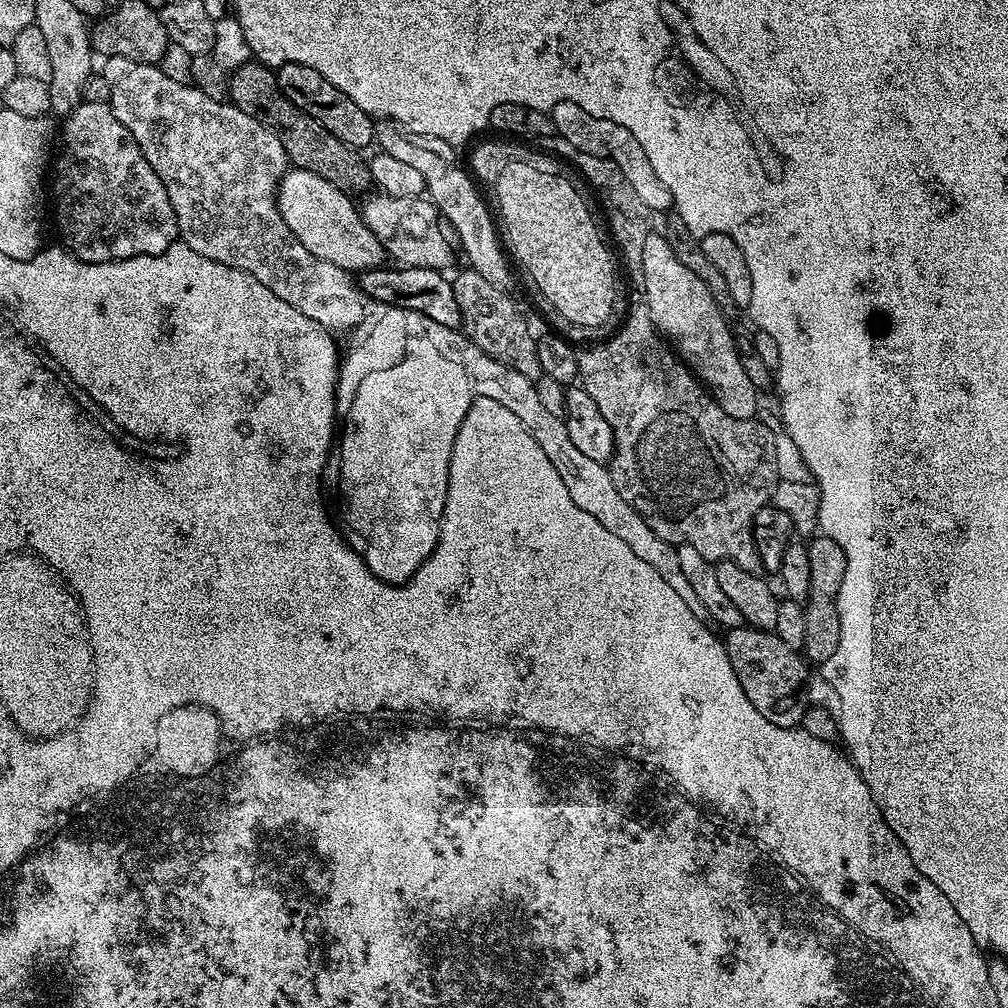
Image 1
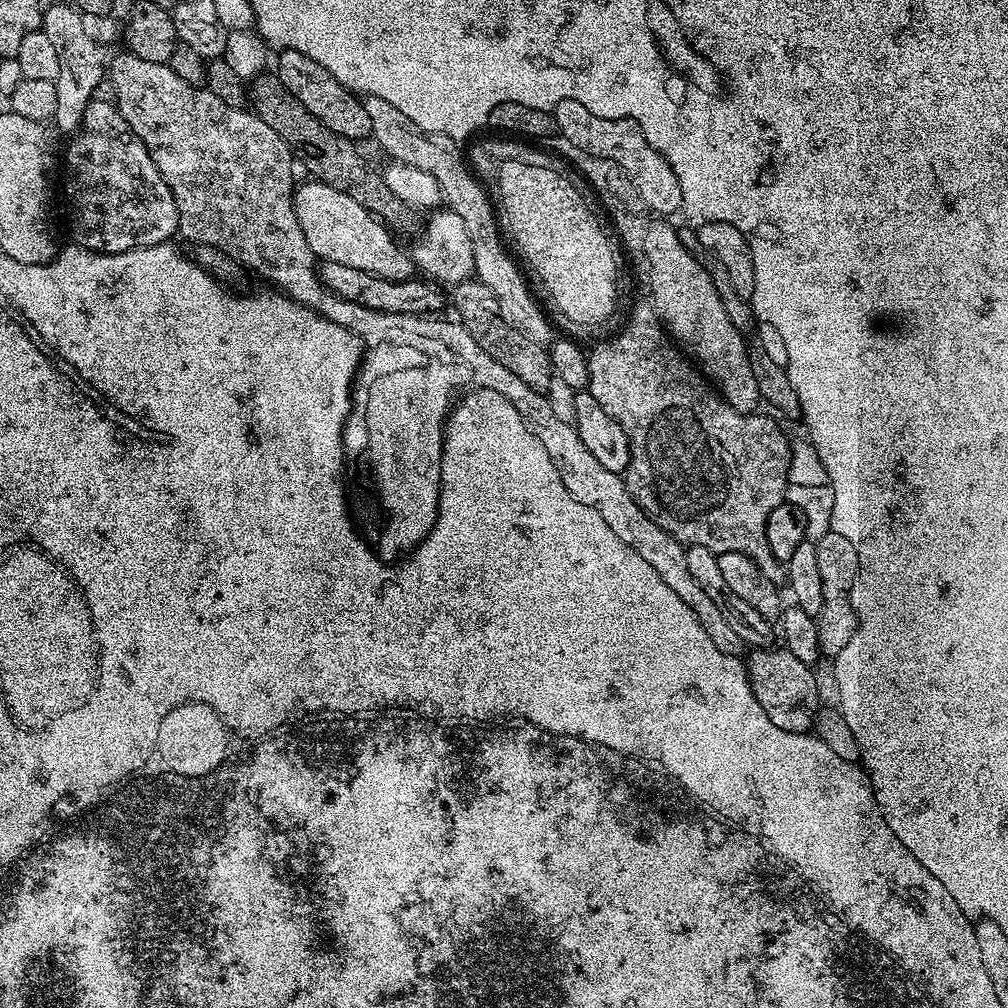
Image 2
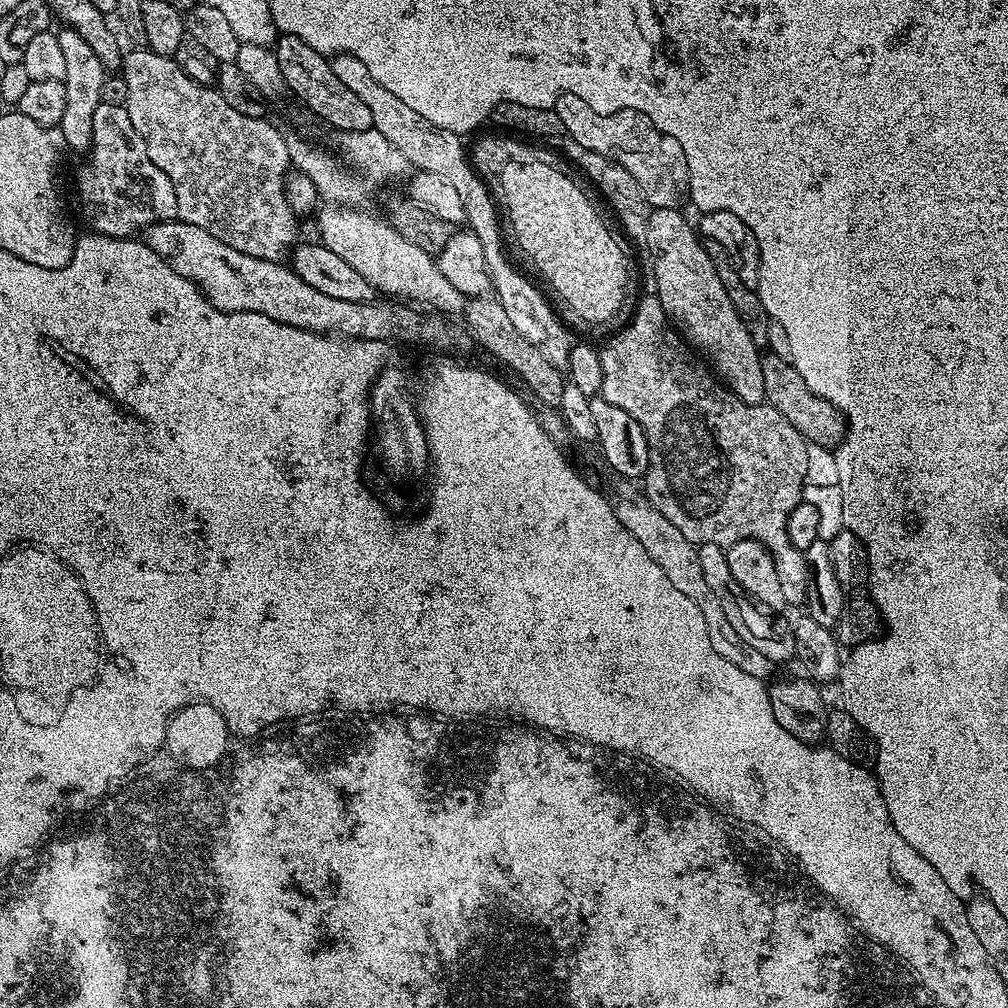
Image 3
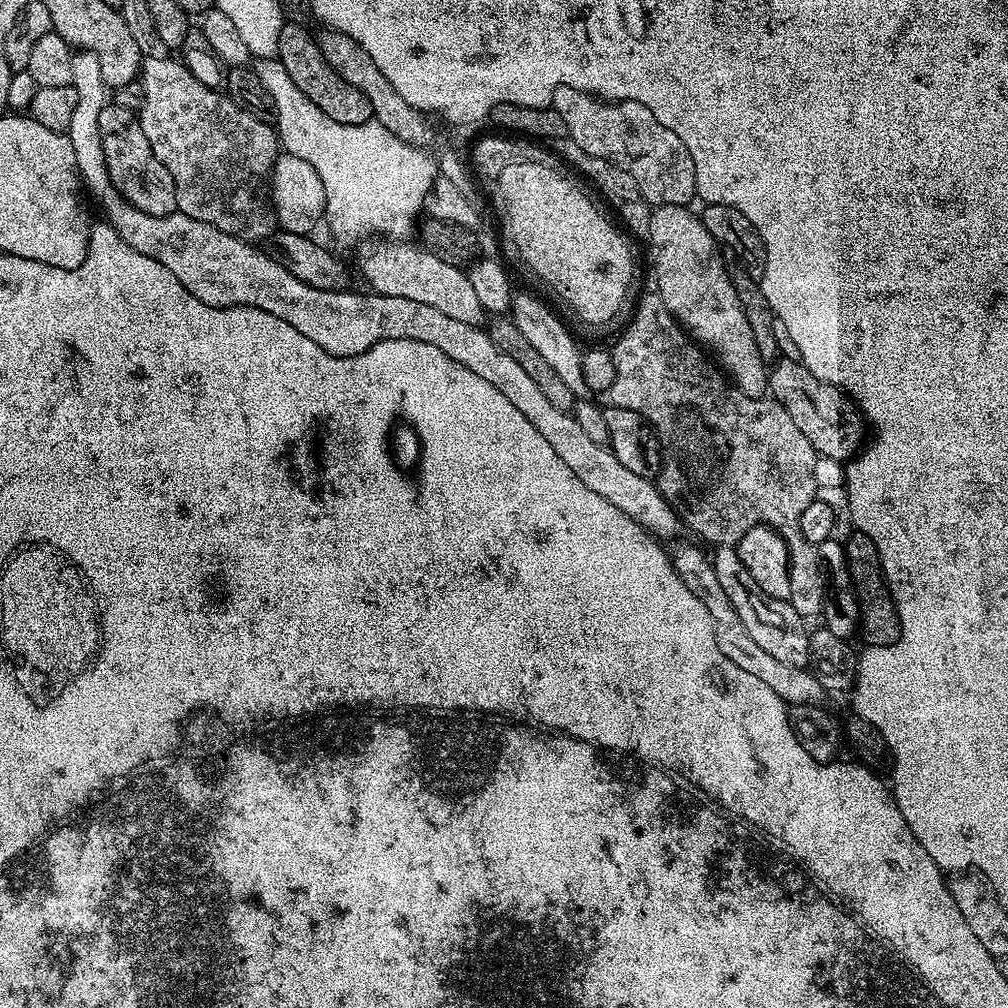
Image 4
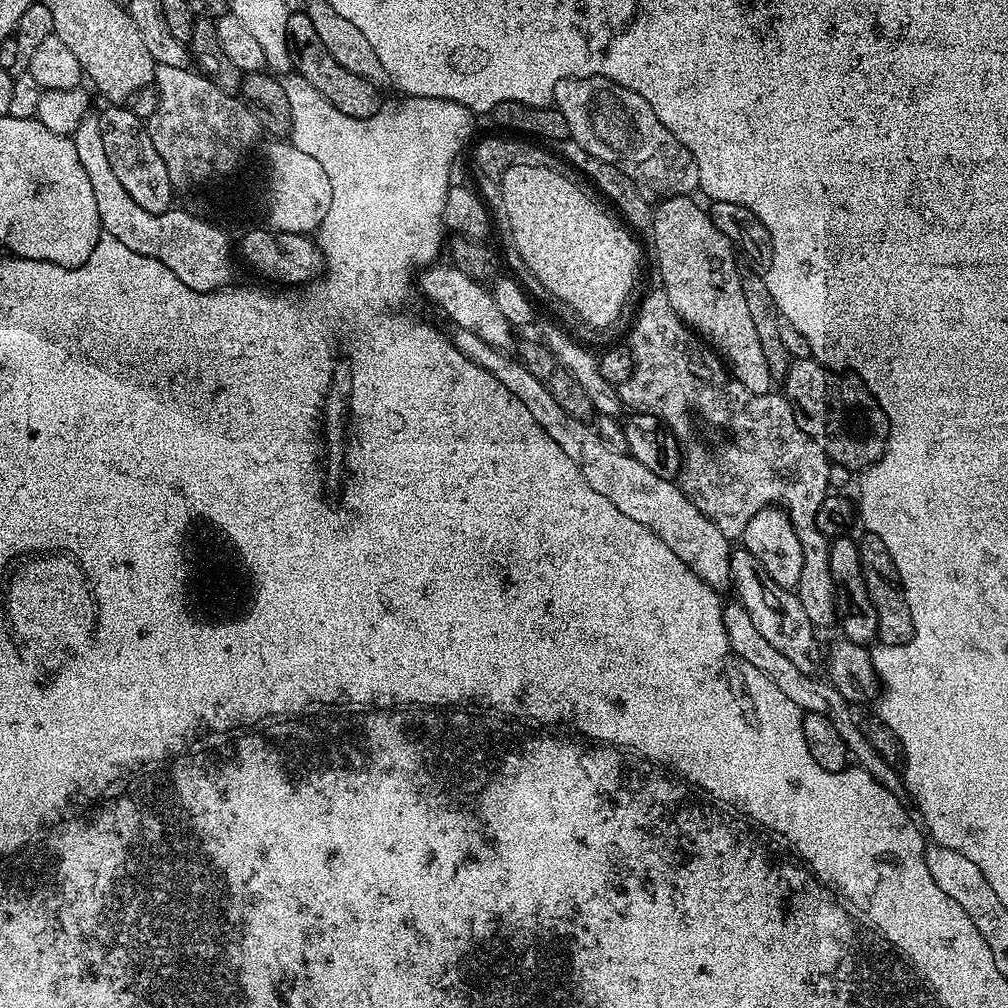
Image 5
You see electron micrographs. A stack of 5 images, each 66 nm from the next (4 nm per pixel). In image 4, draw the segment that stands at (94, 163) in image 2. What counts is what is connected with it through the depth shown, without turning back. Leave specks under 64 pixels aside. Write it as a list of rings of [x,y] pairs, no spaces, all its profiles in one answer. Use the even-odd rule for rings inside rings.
[[[113,102],[104,105],[98,114],[98,134],[102,134],[102,150],[106,154],[106,166],[114,186],[124,199],[138,210],[151,216],[165,216],[176,211],[176,187],[170,170],[154,158],[150,141],[142,134],[139,115],[130,109],[123,109]]]

